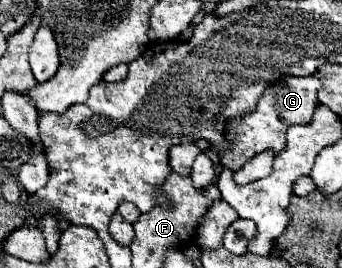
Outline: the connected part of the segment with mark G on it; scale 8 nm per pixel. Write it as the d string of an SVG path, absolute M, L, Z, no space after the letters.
M314 75L286 77L270 85L264 91L256 111L252 111L250 115L244 115L242 119L230 119L226 137L234 143L234 147L228 153L224 153L224 157L220 157L220 163L230 167L232 171L238 171L248 159L252 159L256 153L264 149L272 149L274 153L282 151L286 143L286 127L294 123L308 123L312 119L314 107L318 105L318 97L316 97L318 89L320 89L320 79Z

